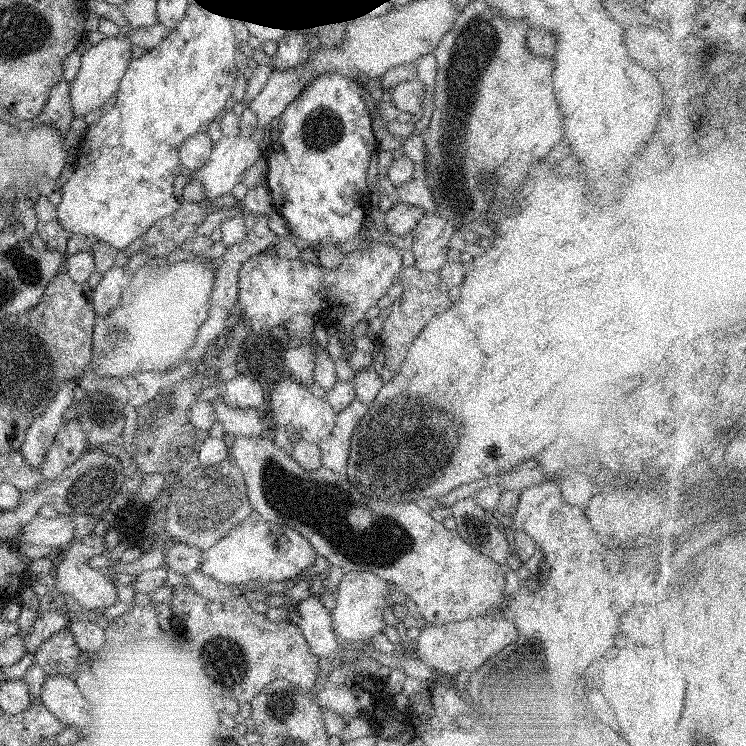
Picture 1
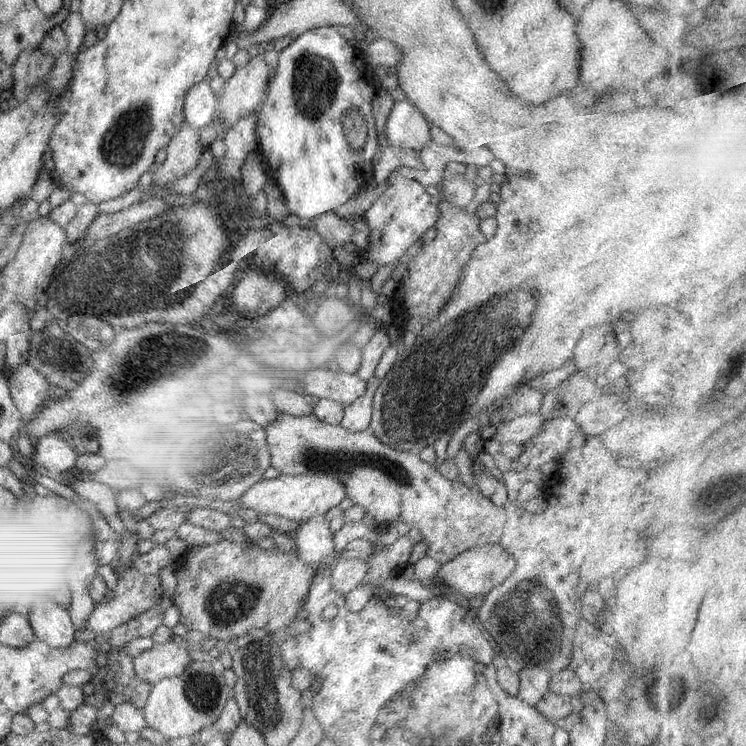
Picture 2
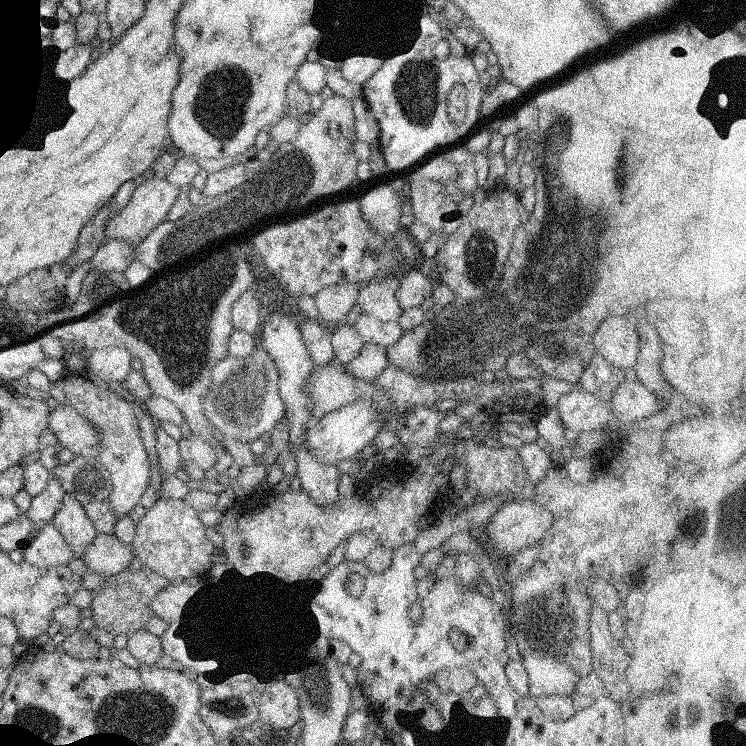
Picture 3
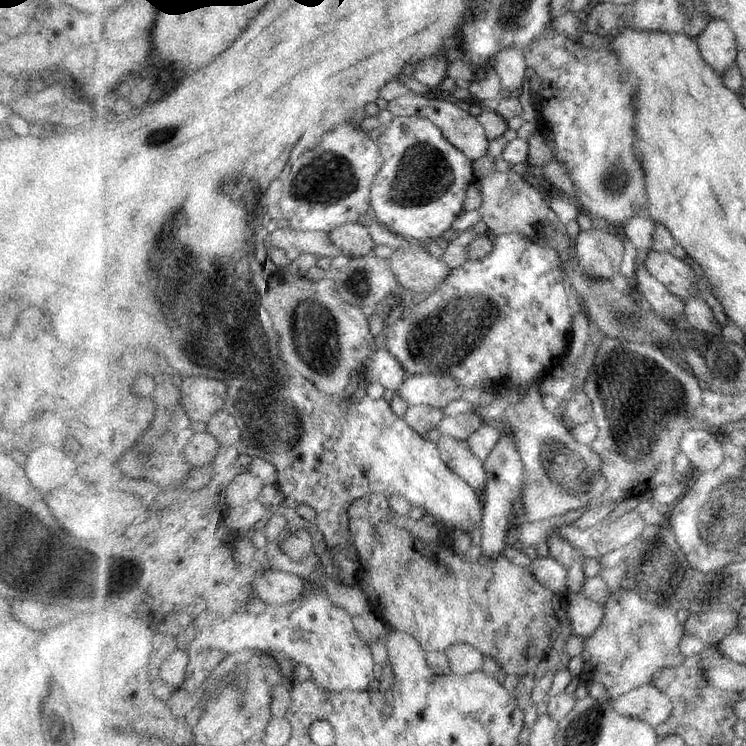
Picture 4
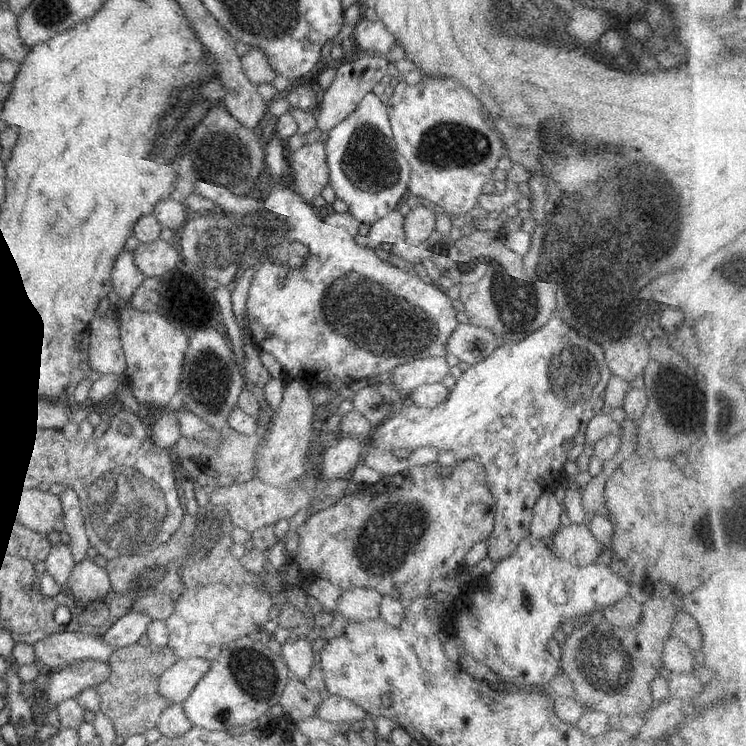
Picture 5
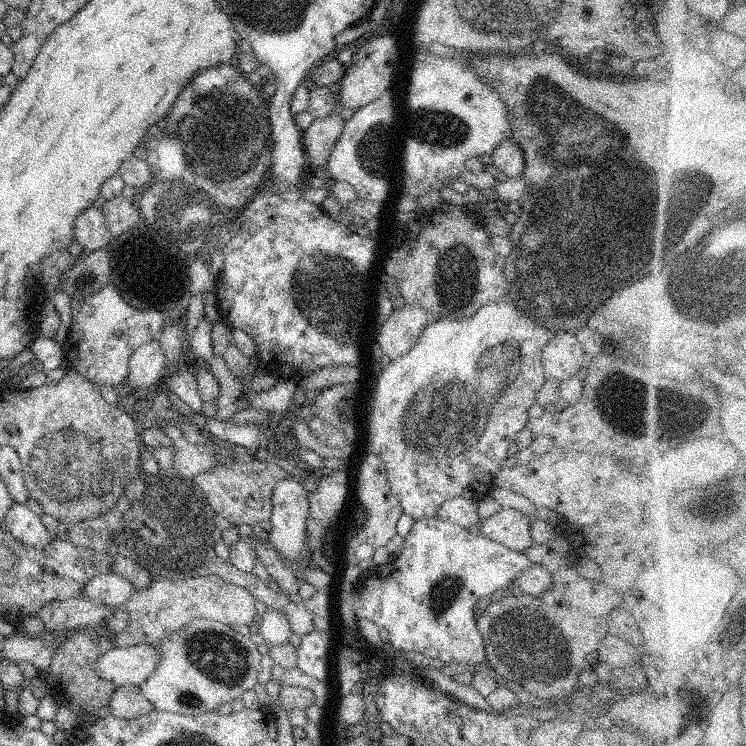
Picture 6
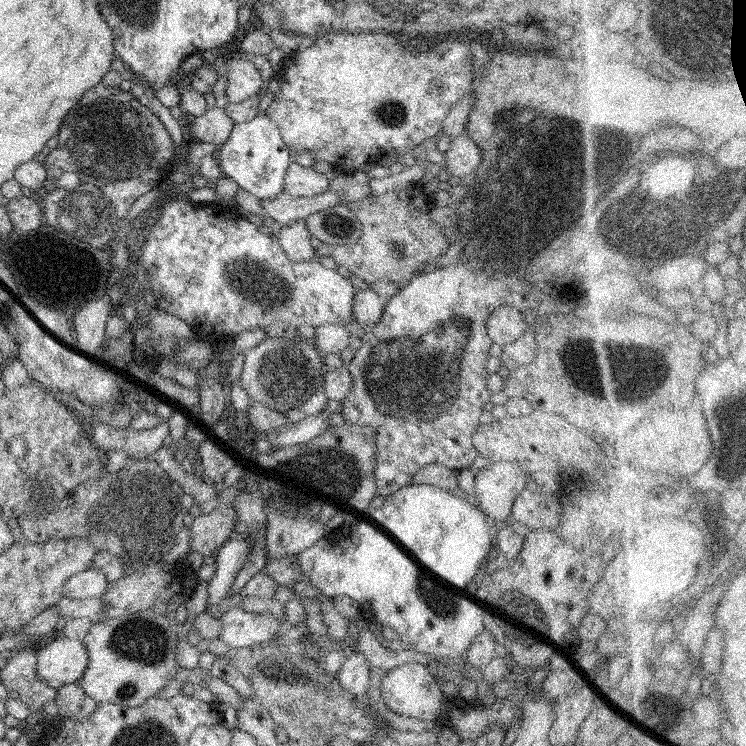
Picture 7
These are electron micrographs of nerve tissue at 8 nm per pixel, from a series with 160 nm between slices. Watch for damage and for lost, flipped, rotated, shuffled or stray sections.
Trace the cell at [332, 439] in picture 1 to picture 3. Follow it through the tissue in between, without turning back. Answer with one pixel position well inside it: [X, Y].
[371, 362]

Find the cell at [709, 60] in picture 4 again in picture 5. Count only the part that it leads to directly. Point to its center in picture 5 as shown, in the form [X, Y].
[3, 30]

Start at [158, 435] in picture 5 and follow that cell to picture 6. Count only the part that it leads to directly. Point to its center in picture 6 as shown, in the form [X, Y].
[147, 366]

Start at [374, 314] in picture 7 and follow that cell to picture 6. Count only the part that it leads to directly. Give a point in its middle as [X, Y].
[401, 330]

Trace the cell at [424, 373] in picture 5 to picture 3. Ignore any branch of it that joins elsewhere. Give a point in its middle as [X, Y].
[374, 301]

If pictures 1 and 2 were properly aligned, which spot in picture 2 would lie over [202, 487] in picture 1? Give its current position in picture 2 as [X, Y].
[210, 442]

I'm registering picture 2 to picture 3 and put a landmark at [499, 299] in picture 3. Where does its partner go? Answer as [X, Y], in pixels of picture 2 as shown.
[474, 324]

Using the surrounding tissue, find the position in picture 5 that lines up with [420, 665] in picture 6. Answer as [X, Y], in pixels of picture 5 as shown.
[500, 695]

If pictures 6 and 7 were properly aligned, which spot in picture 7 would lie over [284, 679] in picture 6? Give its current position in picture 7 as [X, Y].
[218, 661]

